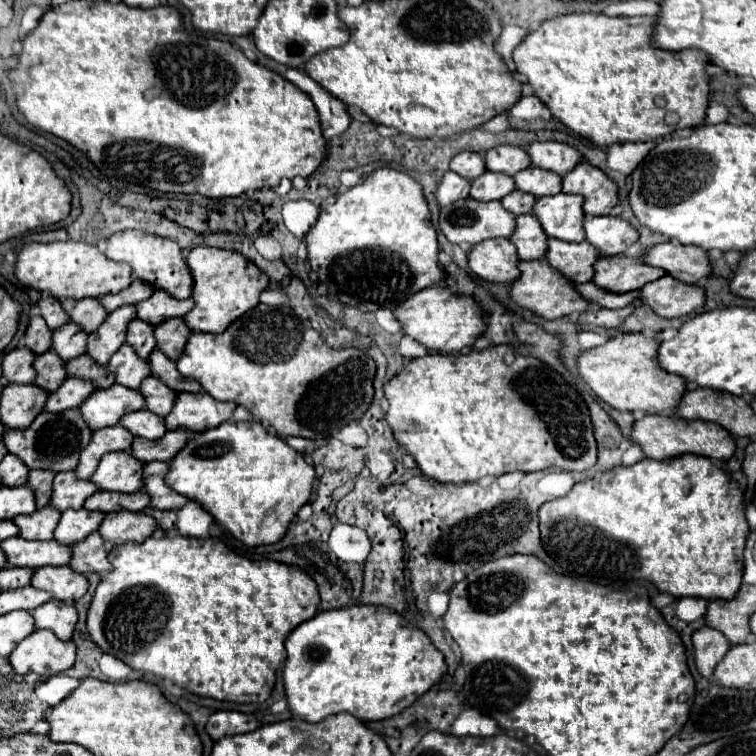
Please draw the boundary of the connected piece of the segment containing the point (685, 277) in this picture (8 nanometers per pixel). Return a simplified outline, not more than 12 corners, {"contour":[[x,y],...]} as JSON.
{"contour":[[672,241],[646,261],[684,283],[710,275],[708,251]]}

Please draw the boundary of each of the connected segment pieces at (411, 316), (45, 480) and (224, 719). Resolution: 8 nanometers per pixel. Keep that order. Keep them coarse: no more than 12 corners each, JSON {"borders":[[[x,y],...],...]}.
{"borders":[[[426,287],[396,307],[428,351],[464,351],[484,333],[480,305]],[[30,471],[28,487],[36,491],[38,509],[52,497],[56,473]],[[216,711],[206,731],[214,741],[256,731],[262,723],[240,711]]]}

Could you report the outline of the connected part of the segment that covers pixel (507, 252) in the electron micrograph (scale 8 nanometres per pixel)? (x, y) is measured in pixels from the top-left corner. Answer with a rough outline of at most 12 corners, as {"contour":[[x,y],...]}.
{"contour":[[504,237],[470,251],[470,269],[490,283],[518,277],[516,247]]}

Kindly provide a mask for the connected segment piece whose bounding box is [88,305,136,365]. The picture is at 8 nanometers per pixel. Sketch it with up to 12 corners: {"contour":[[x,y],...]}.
{"contour":[[124,305],[88,337],[100,365],[126,341],[134,305]]}

